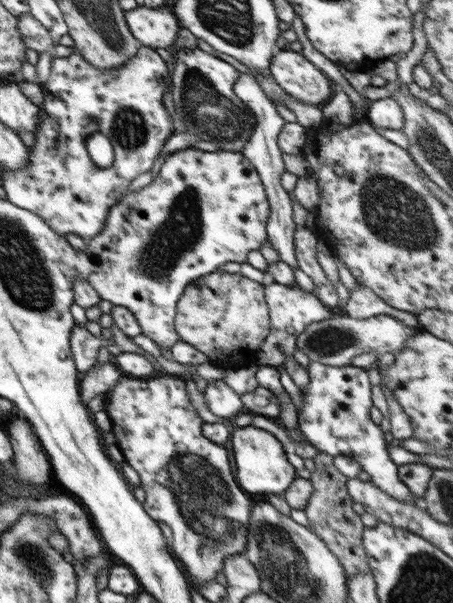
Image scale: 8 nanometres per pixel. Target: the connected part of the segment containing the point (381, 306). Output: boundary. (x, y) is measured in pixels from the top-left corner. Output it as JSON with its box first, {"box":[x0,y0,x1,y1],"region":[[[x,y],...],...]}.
{"box":[345,283,419,326],"region":[[[359,283],[357,289],[350,291],[345,315],[355,319],[367,319],[376,315],[389,315],[409,326],[417,326],[419,324],[419,319],[417,319],[416,315],[409,313],[409,311],[391,307],[370,287]]]}

